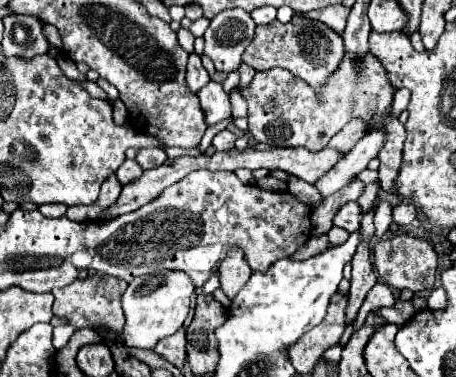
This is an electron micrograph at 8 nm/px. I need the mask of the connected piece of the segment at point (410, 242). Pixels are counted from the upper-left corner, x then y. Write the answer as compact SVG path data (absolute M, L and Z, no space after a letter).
M389 235L373 241L375 267L383 281L395 289L409 289L413 293L429 293L435 287L437 277L437 253L433 247L411 235Z

